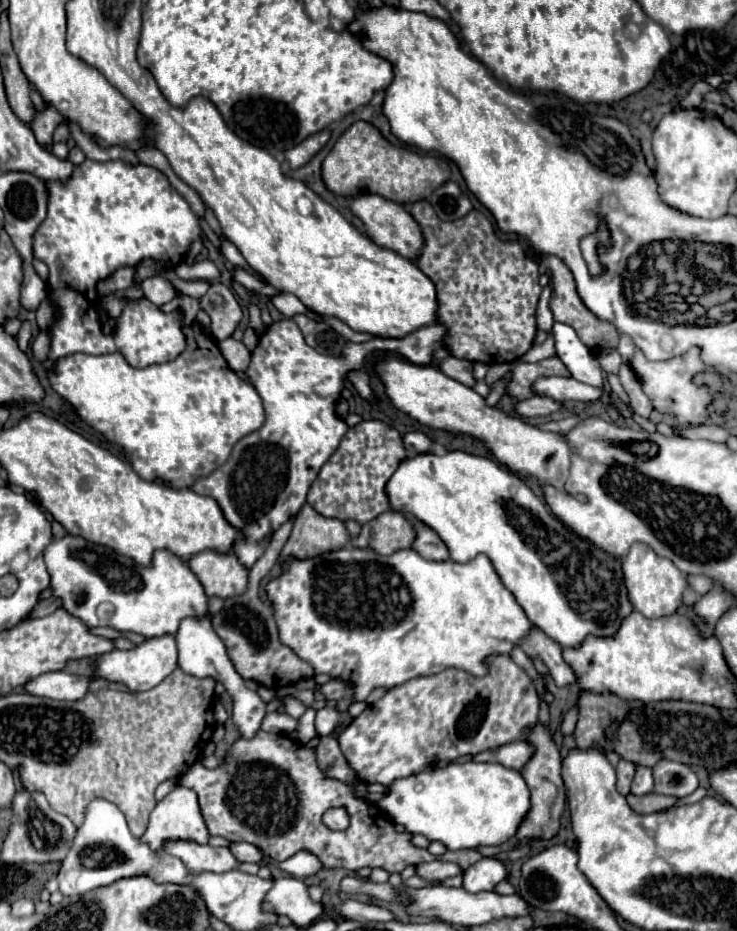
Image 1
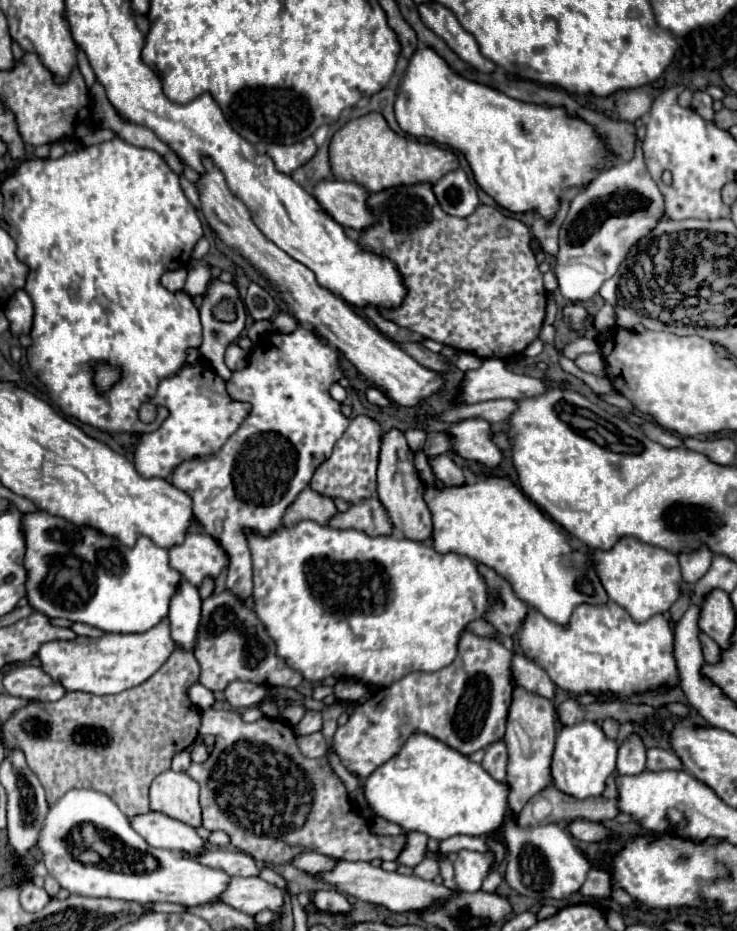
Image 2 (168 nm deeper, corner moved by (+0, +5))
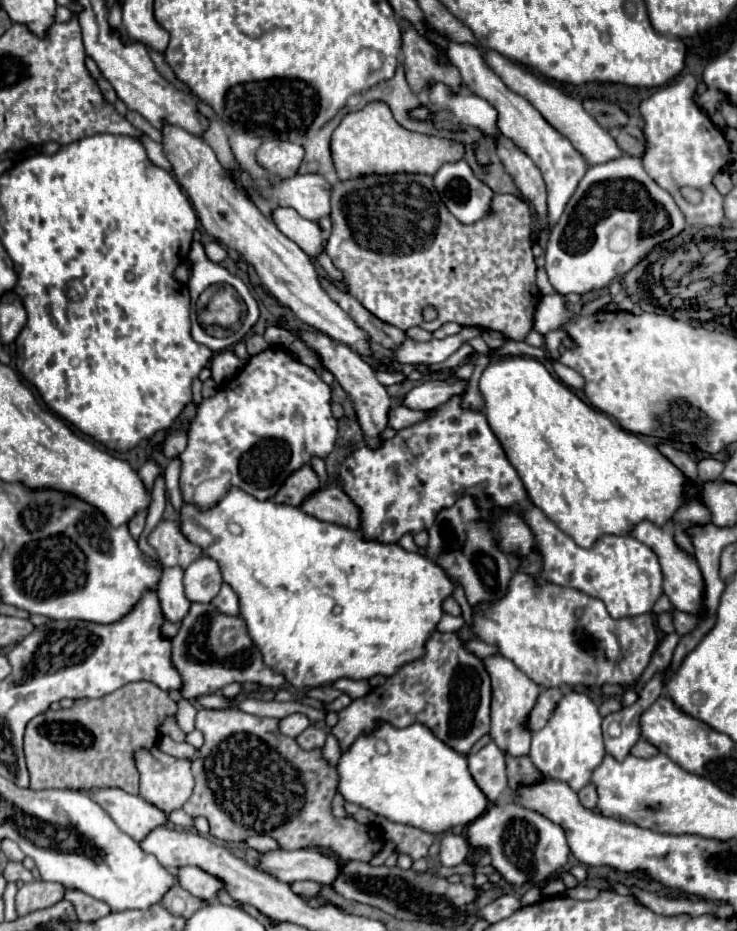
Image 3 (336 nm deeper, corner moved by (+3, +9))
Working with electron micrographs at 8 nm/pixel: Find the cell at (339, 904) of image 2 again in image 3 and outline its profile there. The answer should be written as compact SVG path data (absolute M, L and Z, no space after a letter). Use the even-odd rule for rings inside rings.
M294 882L290 884L290 888L302 898L320 898L318 882Z

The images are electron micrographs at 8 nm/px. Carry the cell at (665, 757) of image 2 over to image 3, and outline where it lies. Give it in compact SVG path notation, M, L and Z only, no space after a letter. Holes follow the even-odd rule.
M638 740L630 754L632 756L638 756L638 758L652 758L652 756L658 754L658 748L654 748L648 740Z

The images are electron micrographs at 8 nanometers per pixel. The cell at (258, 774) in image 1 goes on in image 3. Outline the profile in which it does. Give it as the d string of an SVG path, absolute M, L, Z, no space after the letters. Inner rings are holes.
M202 708L196 714L196 728L204 734L204 746L200 756L192 760L192 774L196 780L194 794L184 804L184 812L192 818L204 816L210 822L210 834L224 842L244 842L250 836L270 836L284 850L320 846L332 850L338 858L370 862L376 856L384 840L374 826L358 824L354 818L336 818L332 816L330 802L336 794L338 772L332 768L320 750L306 752L294 738L288 738L280 732L278 718L260 718L246 714L242 710L224 708L224 710L206 710Z

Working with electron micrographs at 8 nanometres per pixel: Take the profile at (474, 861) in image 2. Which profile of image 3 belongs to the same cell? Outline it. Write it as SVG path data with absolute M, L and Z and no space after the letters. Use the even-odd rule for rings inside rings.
M444 834L440 844L440 862L444 866L458 866L466 860L470 852L470 844L462 834Z

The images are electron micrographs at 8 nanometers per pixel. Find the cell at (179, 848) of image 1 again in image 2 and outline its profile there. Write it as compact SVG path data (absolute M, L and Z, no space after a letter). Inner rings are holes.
M161 812L135 814L133 818L129 818L129 822L133 830L141 834L147 840L147 844L153 848L183 850L189 854L203 852L203 840L191 826L175 818L169 818Z

